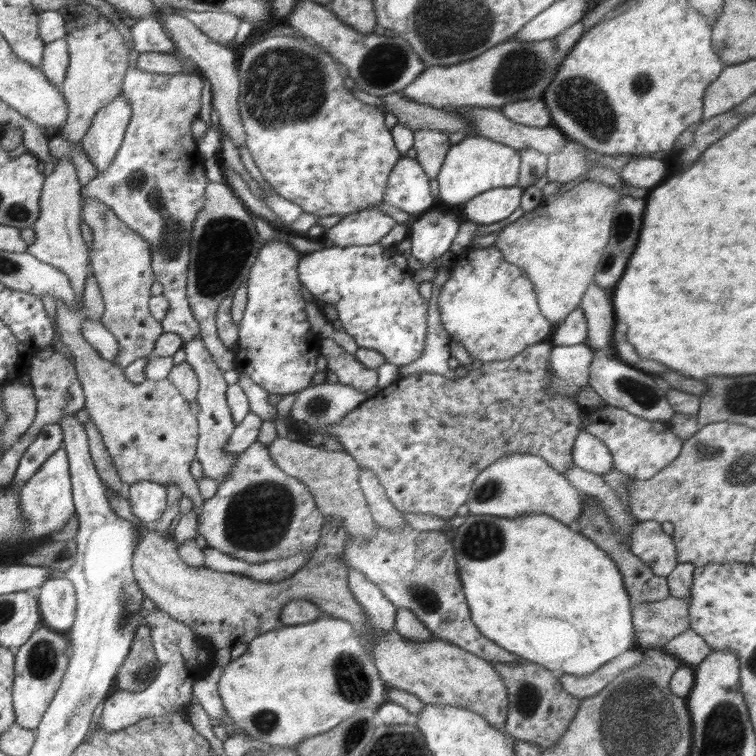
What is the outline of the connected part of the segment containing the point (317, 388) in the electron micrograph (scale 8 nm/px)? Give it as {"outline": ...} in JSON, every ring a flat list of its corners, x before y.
{"outline":[[324,382,310,385,296,393,289,416,314,431,328,429,368,397,369,393,360,392,348,384]]}

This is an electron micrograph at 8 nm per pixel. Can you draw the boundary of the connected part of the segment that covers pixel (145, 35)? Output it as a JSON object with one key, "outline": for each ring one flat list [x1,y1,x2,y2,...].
{"outline":[[156,18,138,19,136,28,132,27,132,32,134,32,132,44,135,52,176,52,175,44,163,32,162,23]]}

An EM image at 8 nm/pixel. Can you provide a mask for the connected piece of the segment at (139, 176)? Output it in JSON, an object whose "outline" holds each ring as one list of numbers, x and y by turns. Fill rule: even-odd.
{"outline":[[130,62,124,74,122,92,132,105,132,118,128,122,126,134,110,166,81,188,81,199,94,197,102,201,124,224,148,241,152,249,152,271,164,287,162,295,170,302,166,318,160,323,163,333,179,333,182,341,190,342,200,333,198,322,193,318,186,299,190,239,196,214,206,203,204,191,209,181,204,172,204,158,198,152,197,141,192,137,191,130,192,122,200,112,203,77,200,74,156,74,142,71]]}

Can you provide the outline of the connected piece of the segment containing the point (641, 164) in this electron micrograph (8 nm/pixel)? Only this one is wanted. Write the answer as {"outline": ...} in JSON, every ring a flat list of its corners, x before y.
{"outline":[[634,156,621,169,621,179,634,188,656,187,665,180,666,160,652,159,649,156]]}

